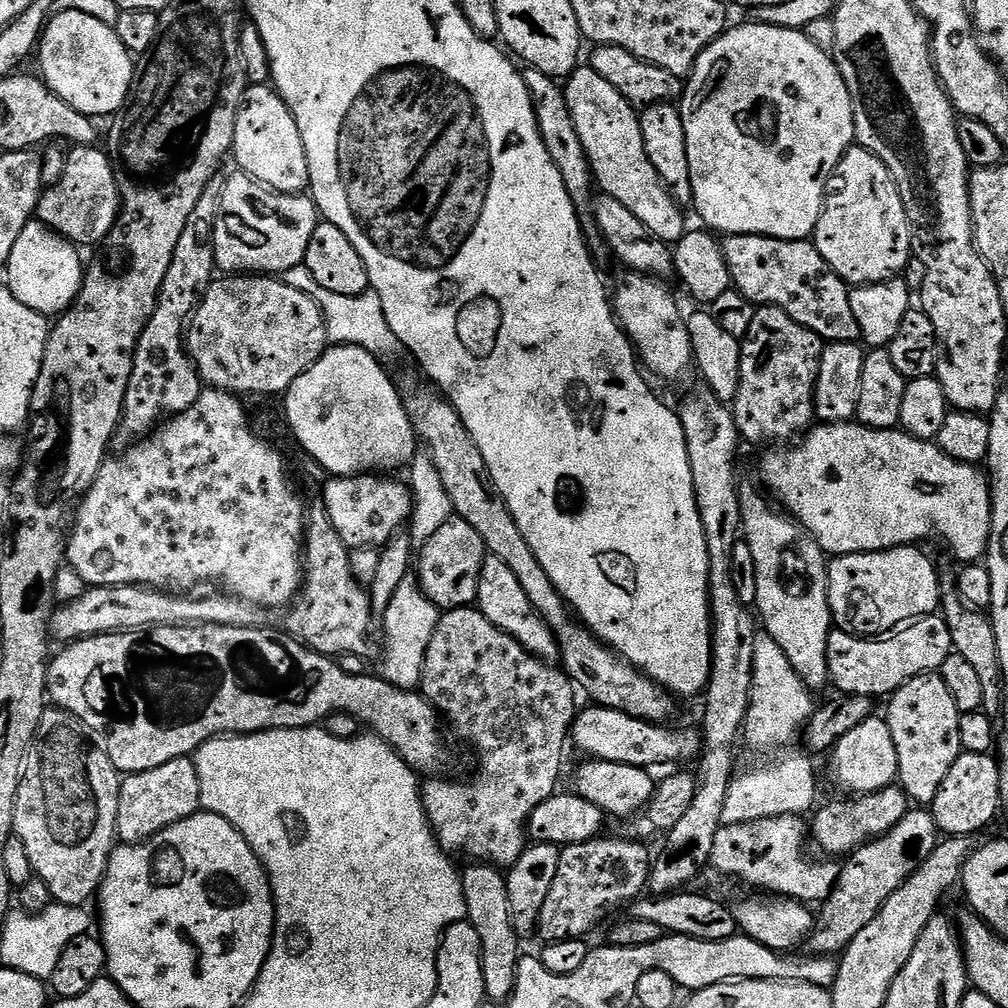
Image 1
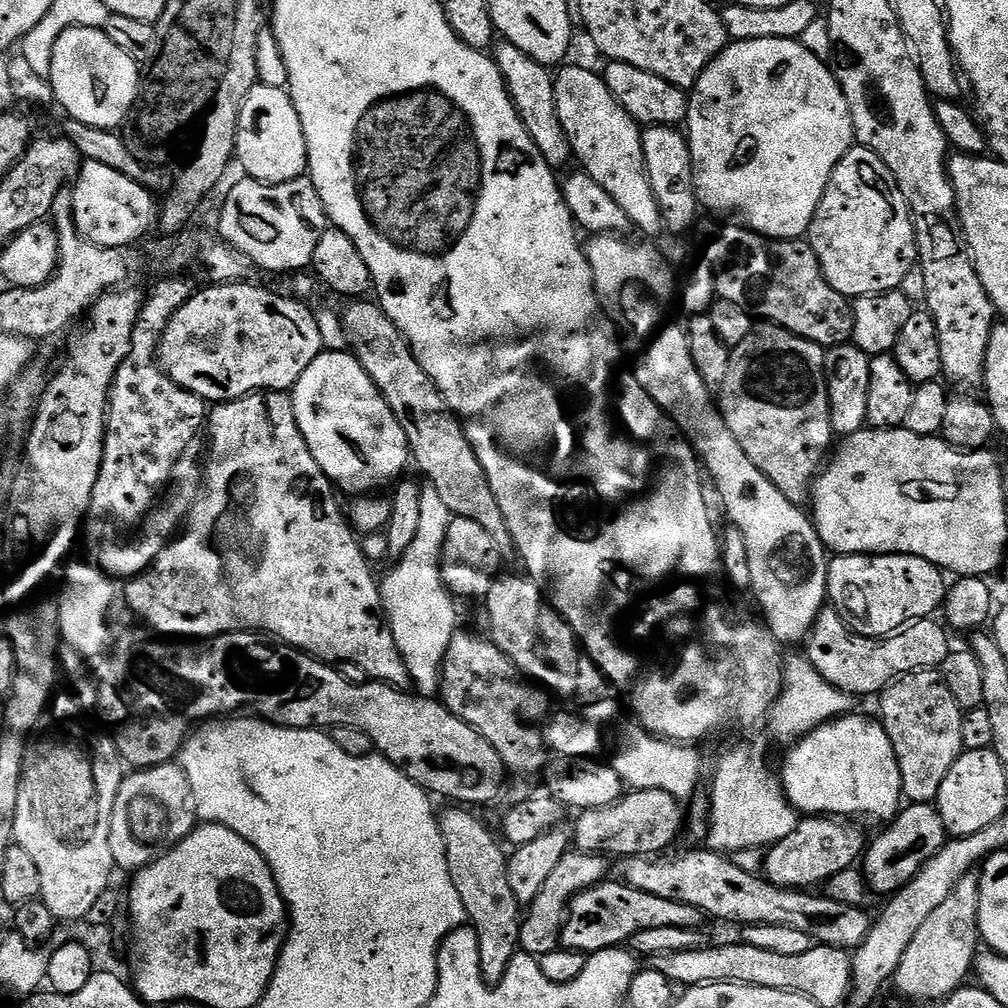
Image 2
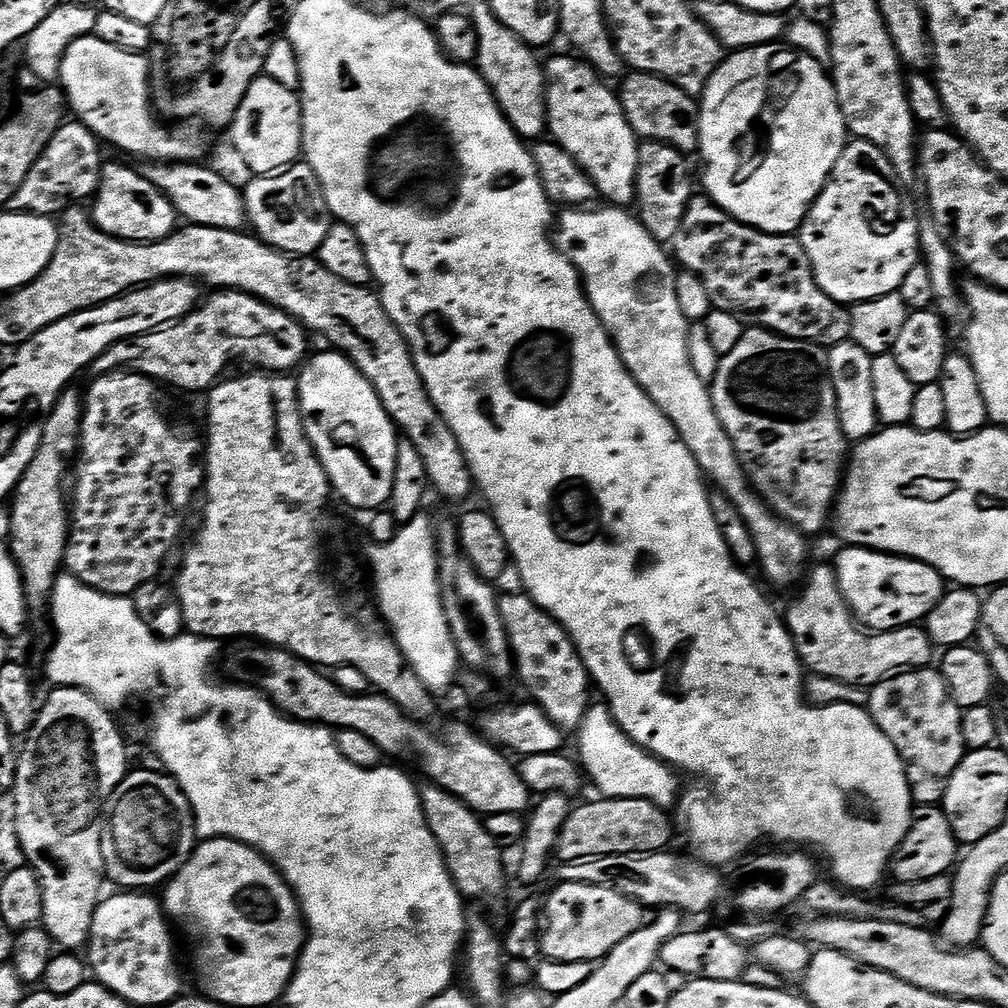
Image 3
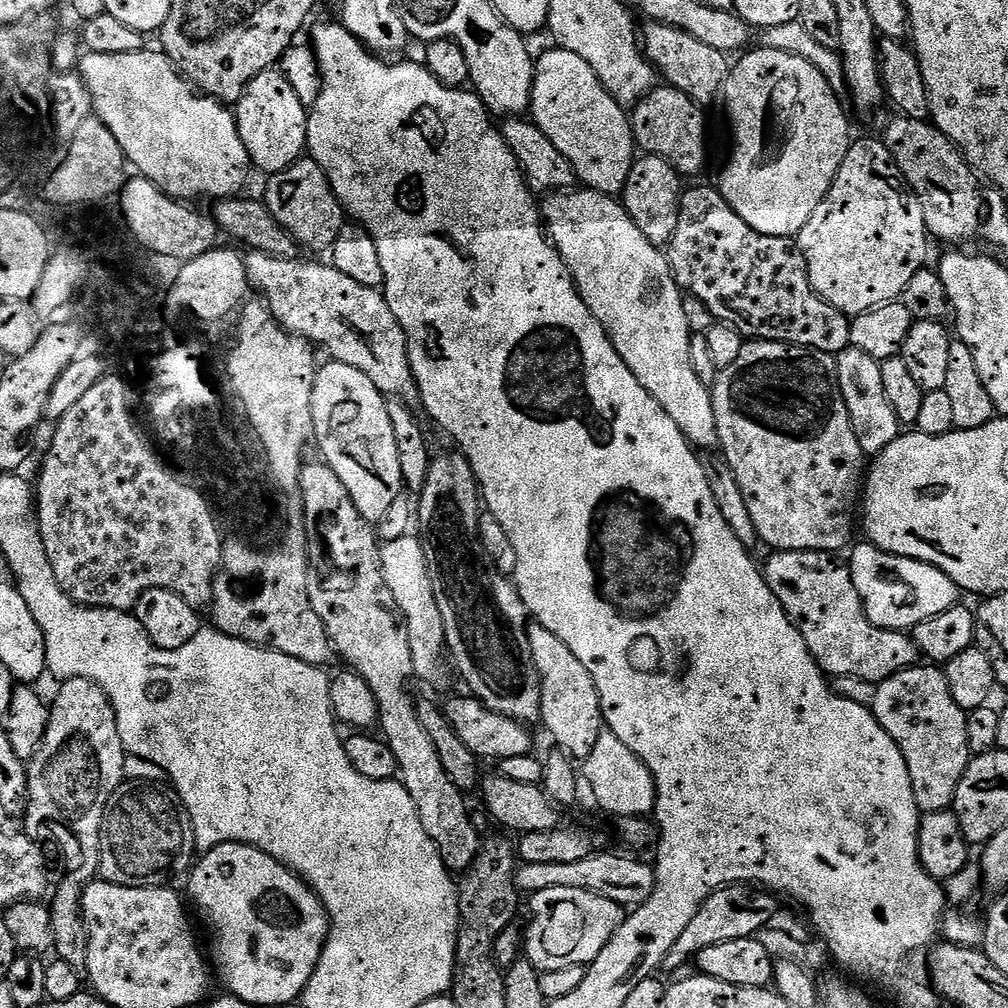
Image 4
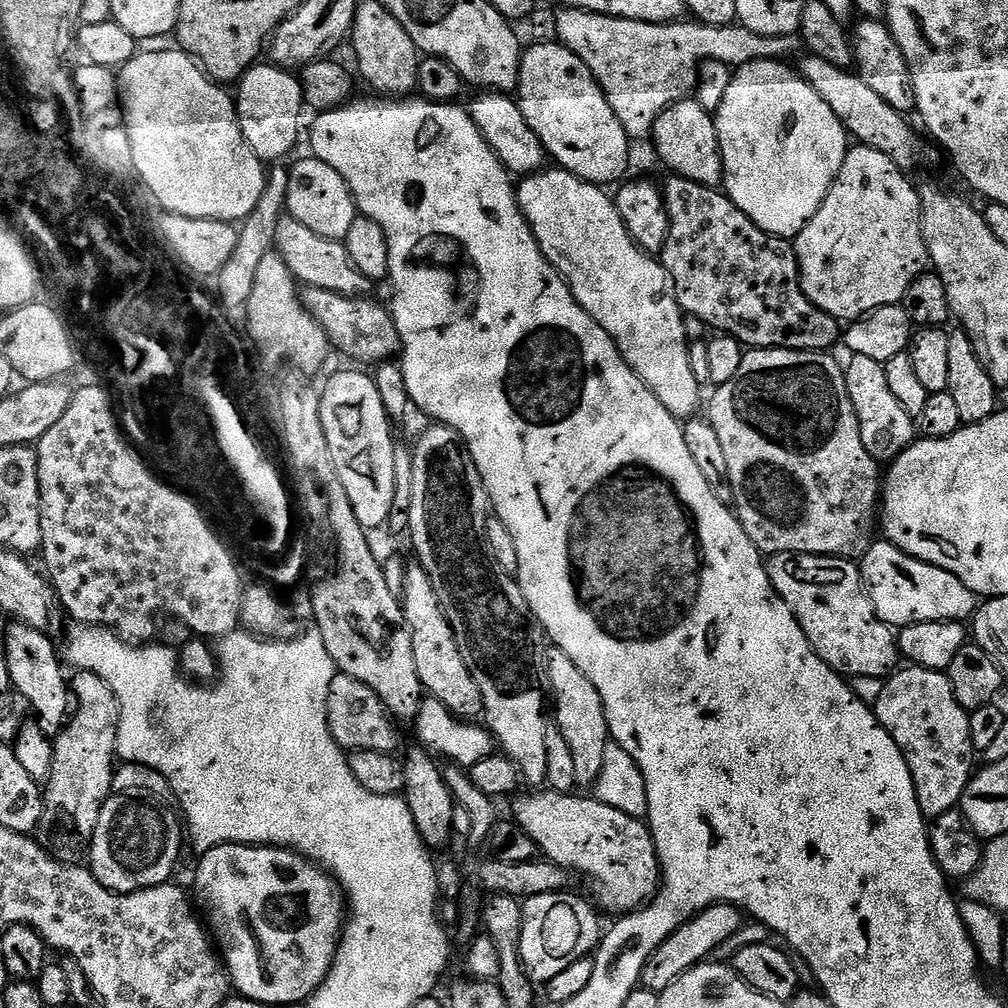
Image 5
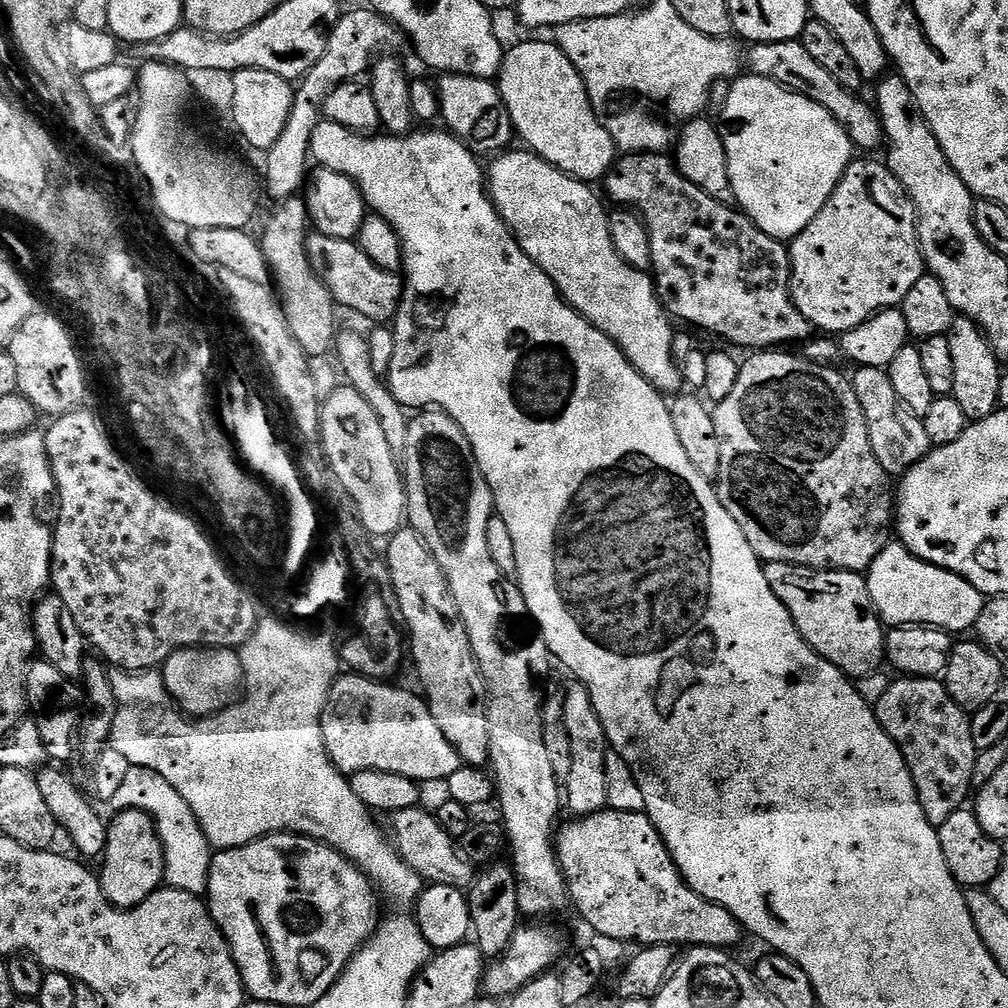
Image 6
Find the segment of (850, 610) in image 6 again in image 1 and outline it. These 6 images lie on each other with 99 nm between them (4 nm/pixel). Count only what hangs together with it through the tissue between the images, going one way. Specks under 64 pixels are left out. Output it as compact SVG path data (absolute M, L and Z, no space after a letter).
M940 614L922 616L883 638L851 636L849 632L833 630L826 646L828 678L834 688L836 684L837 693L888 698L914 678L939 673L942 662L953 654L950 626L946 626Z

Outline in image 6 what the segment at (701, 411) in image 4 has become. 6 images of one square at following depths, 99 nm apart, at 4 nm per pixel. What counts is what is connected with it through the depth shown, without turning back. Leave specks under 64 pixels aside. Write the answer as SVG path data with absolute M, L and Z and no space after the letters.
M505 150L486 168L486 187L505 224L512 230L522 250L554 282L565 302L581 312L602 334L606 334L624 352L643 376L662 394L676 394L682 388L682 368L671 352L674 324L656 295L653 277L647 271L627 264L610 238L609 213L604 212L605 201L591 192L583 180L568 176L561 168L547 164L531 150L512 152Z

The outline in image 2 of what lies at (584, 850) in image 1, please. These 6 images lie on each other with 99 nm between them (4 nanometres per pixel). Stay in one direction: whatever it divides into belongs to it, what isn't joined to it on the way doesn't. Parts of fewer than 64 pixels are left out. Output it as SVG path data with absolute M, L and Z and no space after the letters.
M569 850L558 862L558 867L546 878L546 886L534 898L532 904L527 905L520 922L520 948L537 958L550 954L560 944L560 929L564 927L564 917L568 914L568 904L580 892L593 888L596 884L605 883L610 872L610 864L603 855L592 855L577 850Z

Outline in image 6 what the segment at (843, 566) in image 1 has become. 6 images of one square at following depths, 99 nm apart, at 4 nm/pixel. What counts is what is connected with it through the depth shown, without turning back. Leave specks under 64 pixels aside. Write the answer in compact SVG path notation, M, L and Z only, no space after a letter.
M890 542L866 573L872 604L888 626L943 628L949 634L975 629L986 597L966 578L915 556L899 542Z

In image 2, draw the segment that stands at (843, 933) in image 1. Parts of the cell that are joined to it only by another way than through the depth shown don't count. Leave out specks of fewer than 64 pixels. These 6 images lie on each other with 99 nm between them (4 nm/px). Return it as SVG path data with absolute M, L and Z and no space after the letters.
M909 803L901 807L896 819L885 828L888 829L873 844L871 841L867 845L862 857L862 871L869 889L875 895L877 892L883 898L888 898L902 891L916 877L918 870L922 870L922 866L926 866L926 862L930 862L930 858L942 850L946 833L935 803Z

